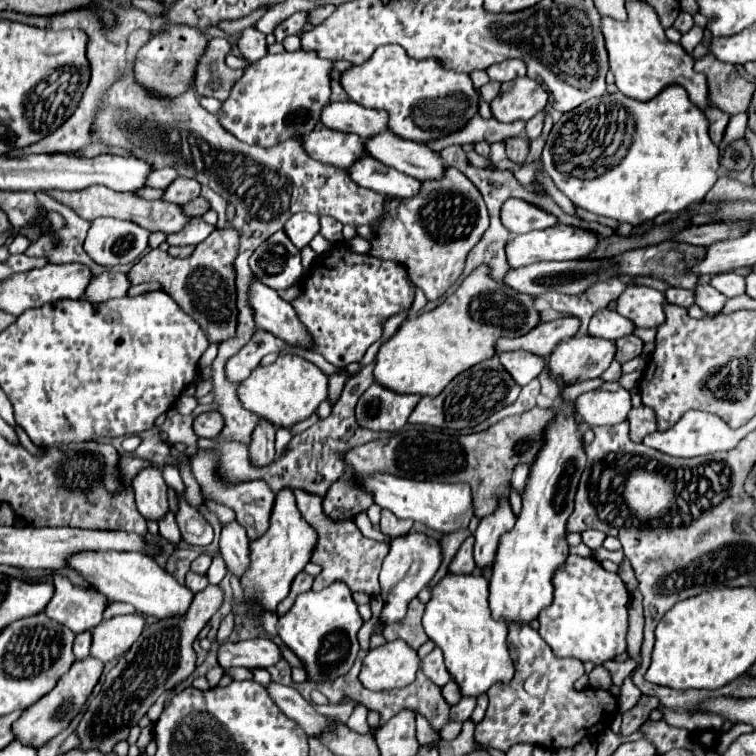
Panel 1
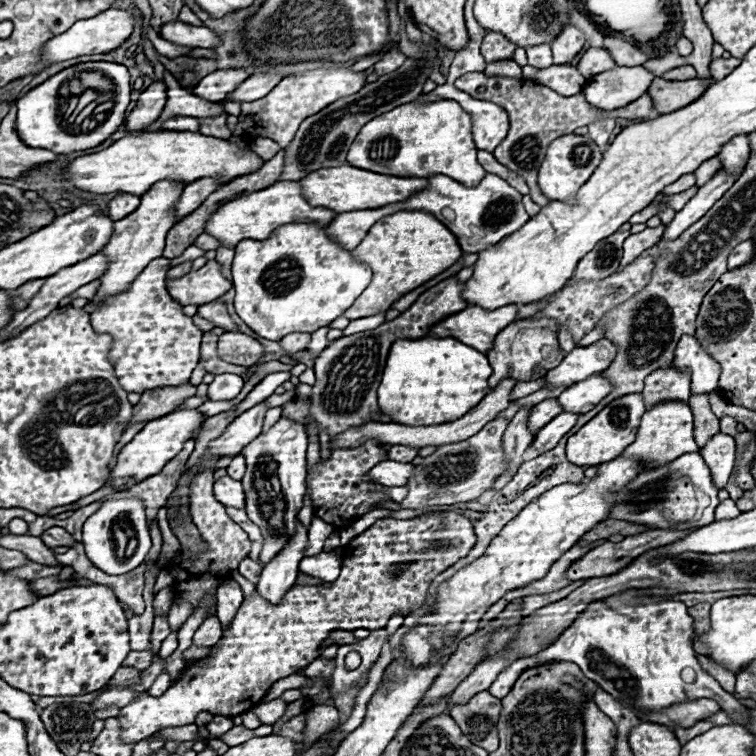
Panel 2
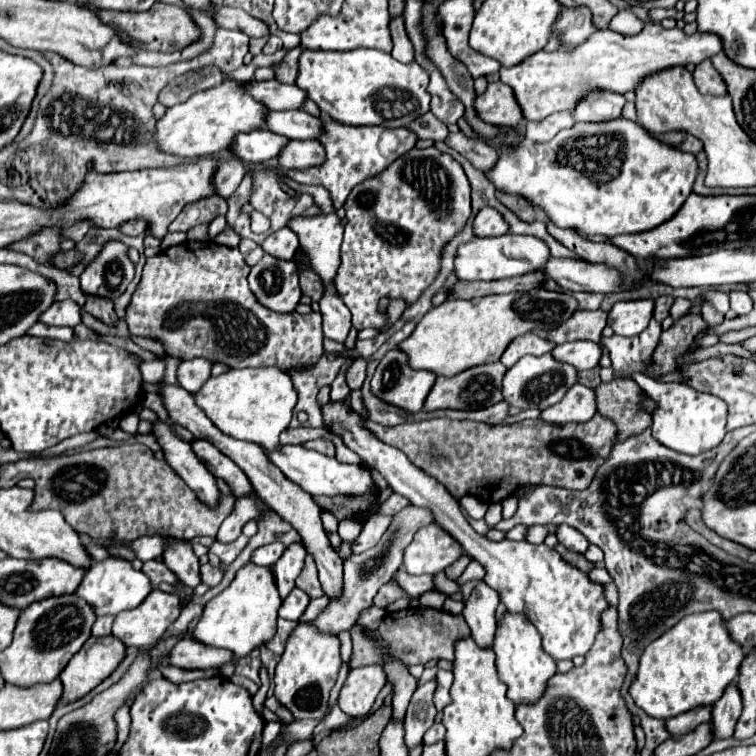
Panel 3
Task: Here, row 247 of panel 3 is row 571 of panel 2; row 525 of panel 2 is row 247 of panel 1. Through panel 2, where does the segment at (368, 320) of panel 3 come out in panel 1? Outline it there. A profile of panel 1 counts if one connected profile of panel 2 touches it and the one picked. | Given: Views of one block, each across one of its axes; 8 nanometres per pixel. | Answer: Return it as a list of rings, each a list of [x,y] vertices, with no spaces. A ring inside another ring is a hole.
[[[454,168],[446,170],[446,176],[438,182],[422,182],[420,194],[412,198],[390,198],[386,206],[386,218],[376,228],[376,240],[372,240],[370,254],[382,260],[394,260],[408,268],[412,282],[424,290],[428,300],[440,298],[450,284],[458,280],[464,268],[466,254],[480,242],[482,234],[488,228],[488,210],[482,202],[482,194],[478,194],[478,188],[460,172]]]

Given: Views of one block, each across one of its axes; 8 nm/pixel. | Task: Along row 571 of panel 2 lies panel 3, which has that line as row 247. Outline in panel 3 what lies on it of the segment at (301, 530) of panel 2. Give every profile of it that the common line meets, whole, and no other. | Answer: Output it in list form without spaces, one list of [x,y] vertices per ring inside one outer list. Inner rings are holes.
[[[280,228],[278,232],[272,232],[264,244],[262,244],[264,252],[276,256],[276,258],[282,258],[282,260],[292,260],[296,250],[298,250],[298,236],[288,228]]]

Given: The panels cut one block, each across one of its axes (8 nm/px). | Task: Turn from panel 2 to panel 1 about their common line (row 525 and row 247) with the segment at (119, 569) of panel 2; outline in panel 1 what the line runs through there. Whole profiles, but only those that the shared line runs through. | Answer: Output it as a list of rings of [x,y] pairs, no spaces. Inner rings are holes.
[[[96,218],[88,230],[84,250],[104,266],[130,264],[148,248],[150,232],[134,222]]]

